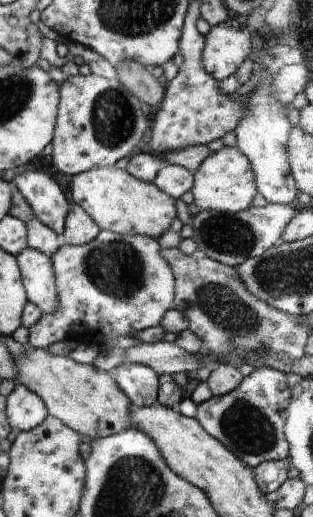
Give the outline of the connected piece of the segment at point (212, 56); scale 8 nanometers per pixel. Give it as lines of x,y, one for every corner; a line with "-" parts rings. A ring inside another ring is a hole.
237,20
211,27
204,37
203,66
219,82
235,74
251,52
249,30

